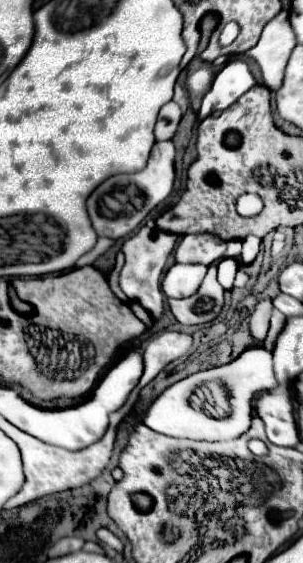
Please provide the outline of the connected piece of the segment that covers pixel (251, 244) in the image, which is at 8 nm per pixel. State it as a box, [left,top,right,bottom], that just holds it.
[239,235,261,263]

